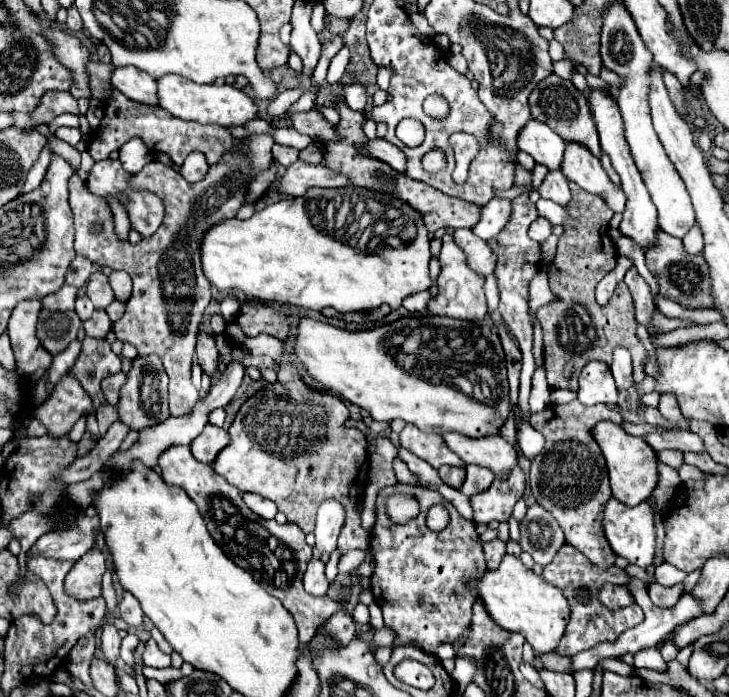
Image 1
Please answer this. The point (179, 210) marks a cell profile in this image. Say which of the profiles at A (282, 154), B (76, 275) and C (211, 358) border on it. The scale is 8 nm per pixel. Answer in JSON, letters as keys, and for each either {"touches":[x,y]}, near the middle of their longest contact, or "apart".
{"A":{"touches":[271,153]},"B":{"touches":[85,257]},"C":{"touches":[196,344]}}

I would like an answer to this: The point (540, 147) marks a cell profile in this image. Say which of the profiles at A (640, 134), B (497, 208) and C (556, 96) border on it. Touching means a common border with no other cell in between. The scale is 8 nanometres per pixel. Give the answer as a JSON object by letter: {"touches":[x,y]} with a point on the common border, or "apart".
{"A":"apart","B":"apart","C":{"touches":[550,127]}}

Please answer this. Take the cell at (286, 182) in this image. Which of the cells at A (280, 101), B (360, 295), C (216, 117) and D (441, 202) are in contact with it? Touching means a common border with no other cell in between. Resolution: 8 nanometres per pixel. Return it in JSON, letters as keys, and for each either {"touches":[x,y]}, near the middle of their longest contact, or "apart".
{"A":"apart","B":{"touches":[317,186]},"C":"apart","D":{"touches":[335,171]}}

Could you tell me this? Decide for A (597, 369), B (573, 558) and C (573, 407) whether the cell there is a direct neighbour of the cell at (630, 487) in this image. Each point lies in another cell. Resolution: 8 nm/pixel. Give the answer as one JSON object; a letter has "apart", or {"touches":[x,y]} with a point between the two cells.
{"A":"apart","B":"apart","C":{"touches":[601,451]}}

